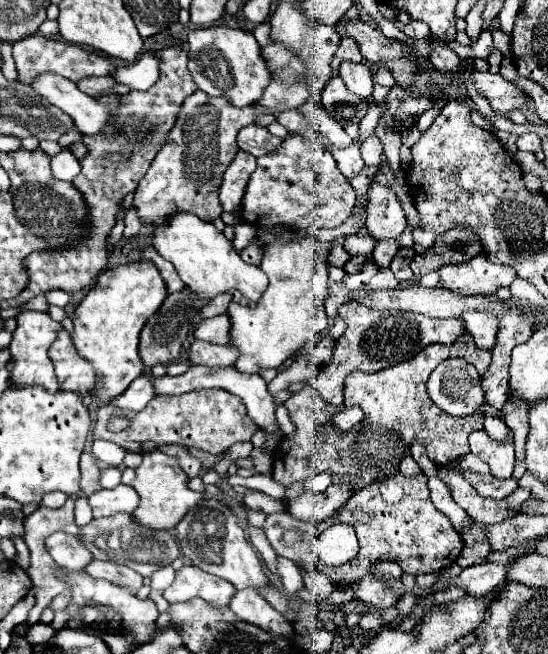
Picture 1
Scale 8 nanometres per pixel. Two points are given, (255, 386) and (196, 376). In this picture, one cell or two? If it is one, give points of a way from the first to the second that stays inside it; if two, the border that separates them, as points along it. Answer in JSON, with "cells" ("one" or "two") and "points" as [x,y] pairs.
{"cells":"one","points":[[225,380]]}

